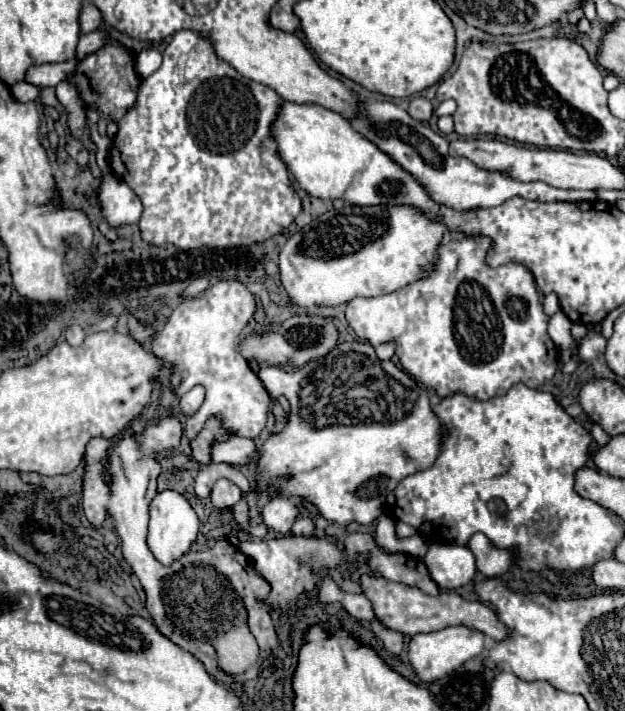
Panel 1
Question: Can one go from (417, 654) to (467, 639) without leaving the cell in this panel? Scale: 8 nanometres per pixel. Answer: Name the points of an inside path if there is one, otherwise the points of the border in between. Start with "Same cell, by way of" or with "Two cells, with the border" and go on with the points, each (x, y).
Same cell, by way of (442, 651)

